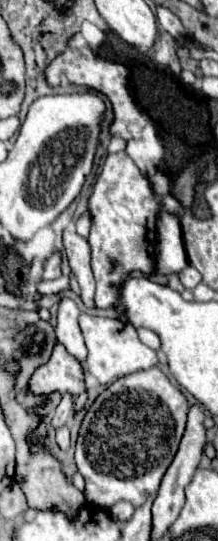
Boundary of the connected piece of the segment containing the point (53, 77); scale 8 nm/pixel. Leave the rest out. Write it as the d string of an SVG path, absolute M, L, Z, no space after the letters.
M81 33L73 35L69 39L69 51L79 51L79 53L61 53L55 61L51 61L51 65L45 69L45 77L49 81L49 85L59 85L61 83L61 75L65 75L71 83L75 85L83 85L83 87L89 87L89 89L95 89L95 91L101 91L109 97L111 105L113 105L113 111L115 111L115 121L111 125L111 133L113 135L119 135L123 139L131 139L131 133L127 129L129 123L137 123L137 125L145 125L149 123L149 117L137 107L129 87L127 87L127 67L121 65L121 63L111 63L107 59L101 59L99 55L95 55L89 45L85 43L85 39L81 37Z

